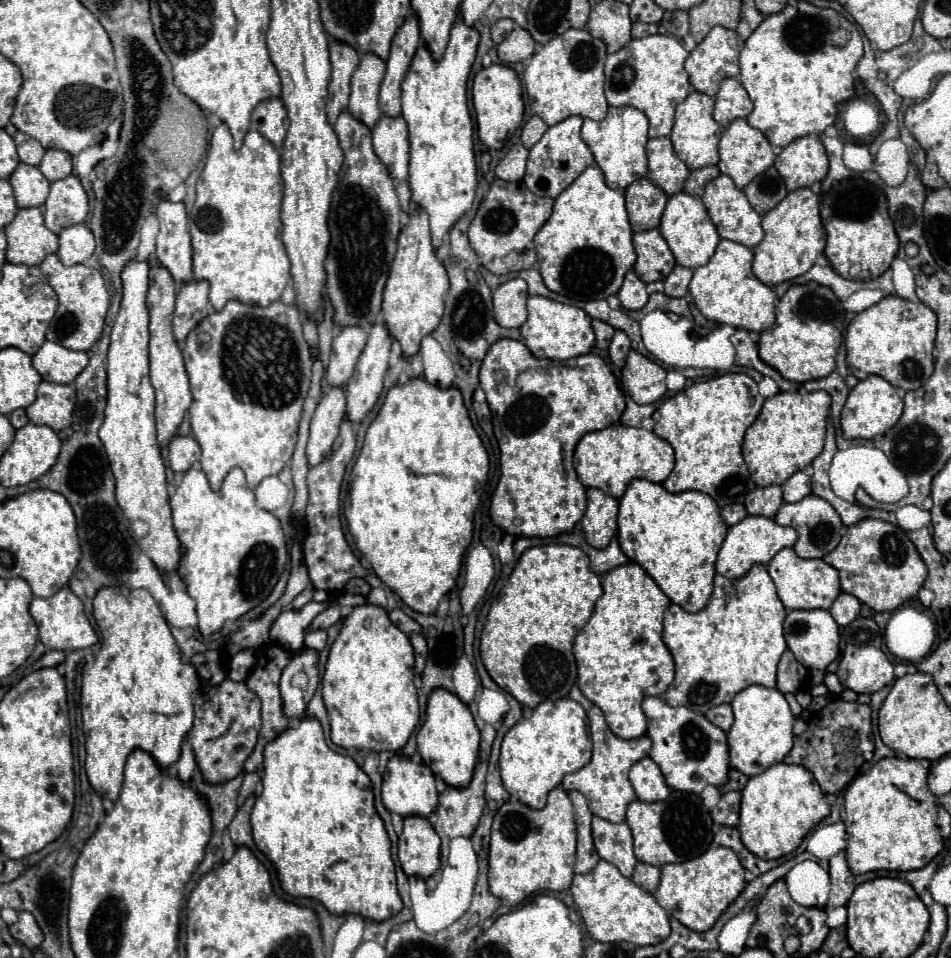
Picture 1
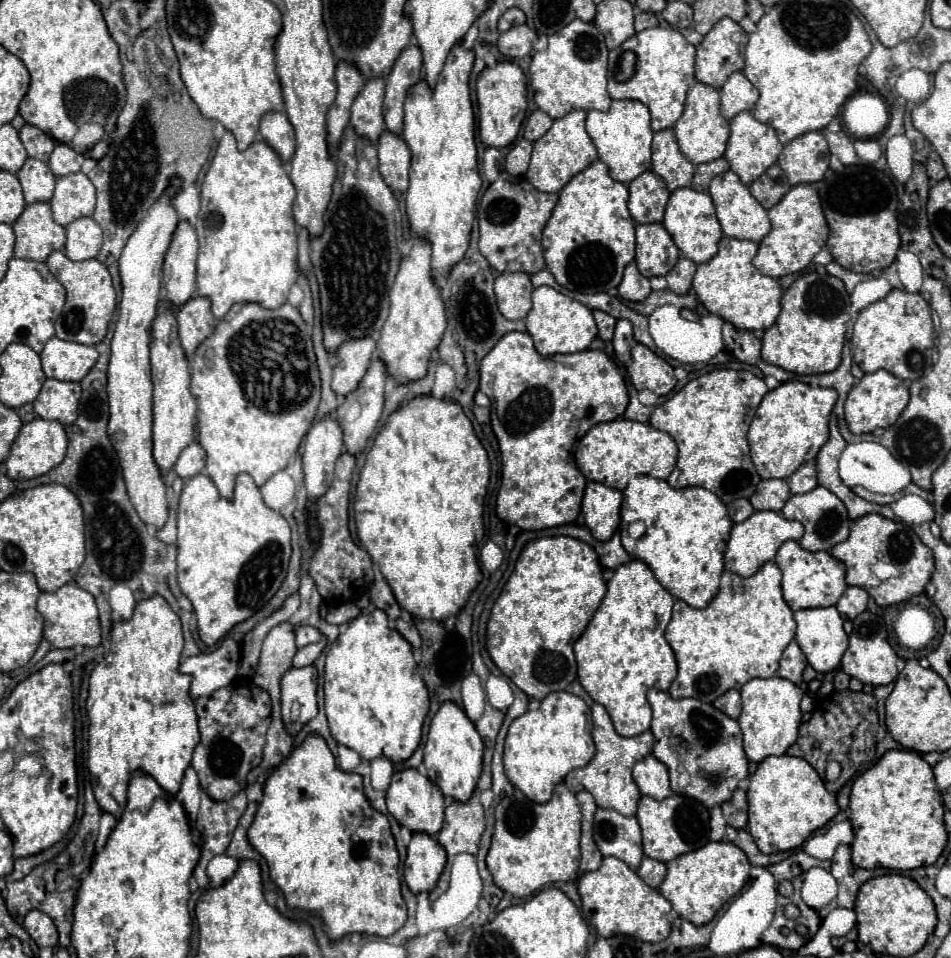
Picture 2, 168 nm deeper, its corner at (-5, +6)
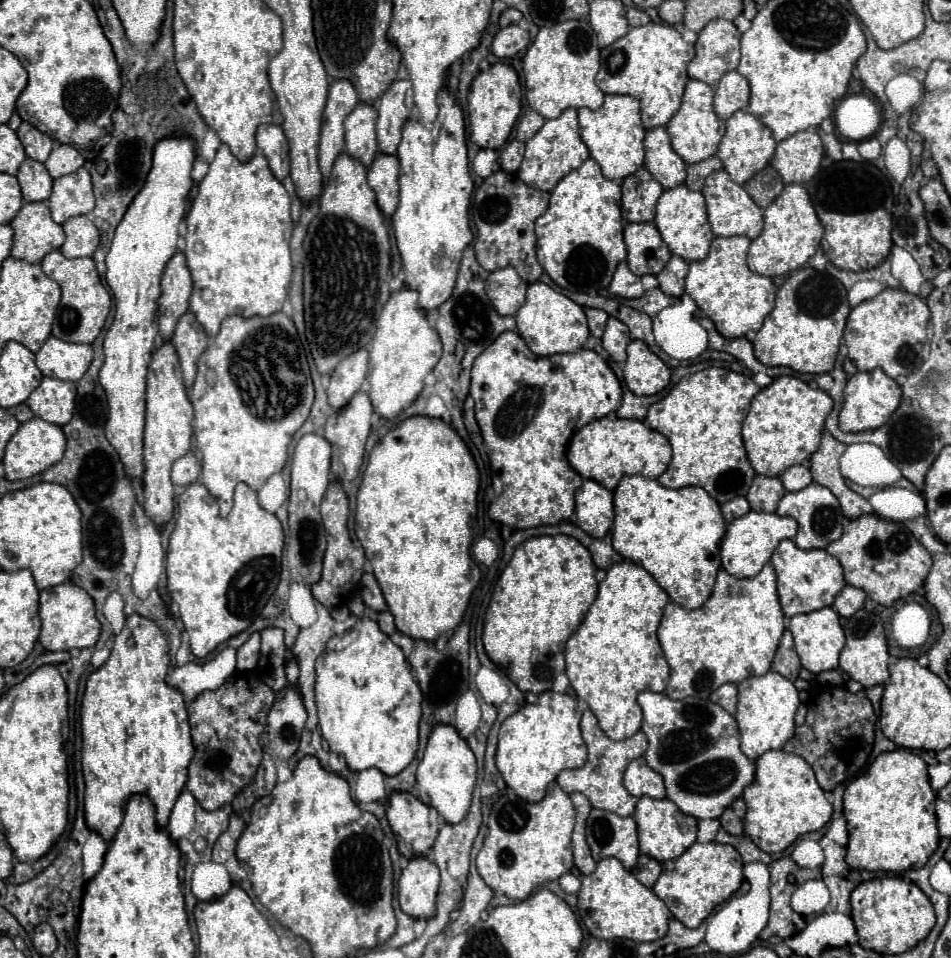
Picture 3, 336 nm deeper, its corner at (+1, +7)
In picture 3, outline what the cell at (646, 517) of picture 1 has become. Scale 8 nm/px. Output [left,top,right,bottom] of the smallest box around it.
[612,474,726,610]

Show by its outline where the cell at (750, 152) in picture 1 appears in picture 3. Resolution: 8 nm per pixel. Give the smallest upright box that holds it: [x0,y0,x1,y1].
[716,110,776,184]

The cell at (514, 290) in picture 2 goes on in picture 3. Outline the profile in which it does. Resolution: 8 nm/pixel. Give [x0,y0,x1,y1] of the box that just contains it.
[486,266,528,316]

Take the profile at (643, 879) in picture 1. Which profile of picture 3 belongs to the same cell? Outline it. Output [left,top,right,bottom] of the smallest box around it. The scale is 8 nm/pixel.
[632,854,662,888]

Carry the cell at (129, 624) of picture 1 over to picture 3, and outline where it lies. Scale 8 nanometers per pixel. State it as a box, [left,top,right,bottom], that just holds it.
[82,614,194,842]

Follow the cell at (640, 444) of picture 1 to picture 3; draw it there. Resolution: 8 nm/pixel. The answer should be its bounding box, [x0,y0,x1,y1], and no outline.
[568,418,672,490]

